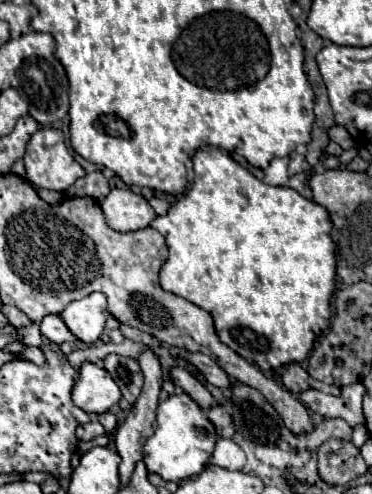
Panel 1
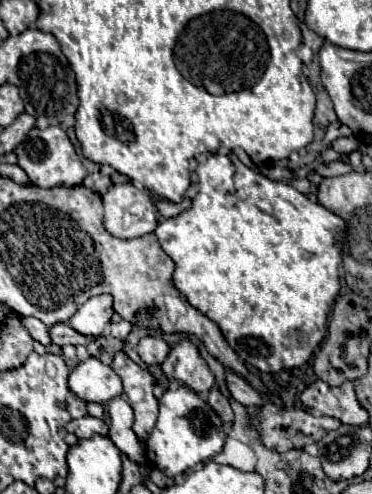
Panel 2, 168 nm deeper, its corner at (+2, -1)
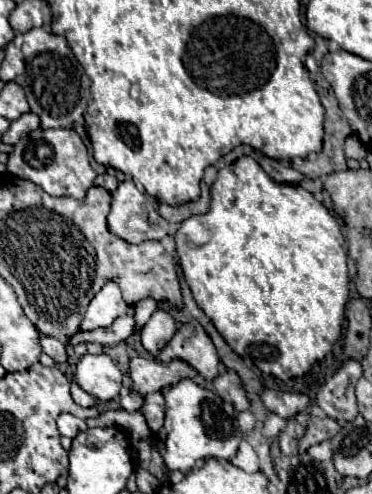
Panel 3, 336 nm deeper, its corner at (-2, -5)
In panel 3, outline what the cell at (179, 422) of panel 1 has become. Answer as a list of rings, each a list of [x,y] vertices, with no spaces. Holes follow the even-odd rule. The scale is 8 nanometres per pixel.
[[[191,379],[165,387],[161,393],[165,397],[165,425],[157,433],[155,445],[171,471],[187,473],[205,457],[231,459],[237,455],[243,435],[231,403],[223,401],[217,393],[199,387]]]

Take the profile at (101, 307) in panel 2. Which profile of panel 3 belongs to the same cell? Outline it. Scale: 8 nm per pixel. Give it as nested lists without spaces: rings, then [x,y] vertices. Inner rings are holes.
[[[107,281],[101,291],[91,299],[85,319],[81,323],[83,331],[93,331],[99,327],[109,327],[117,317],[129,313],[129,303],[123,299],[121,289],[115,281]]]

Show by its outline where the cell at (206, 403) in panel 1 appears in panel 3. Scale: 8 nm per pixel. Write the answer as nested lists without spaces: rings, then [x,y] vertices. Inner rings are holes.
[[[195,319],[175,331],[173,339],[159,351],[157,359],[163,363],[183,359],[209,381],[219,375],[219,357],[215,345],[201,323],[197,323]]]

